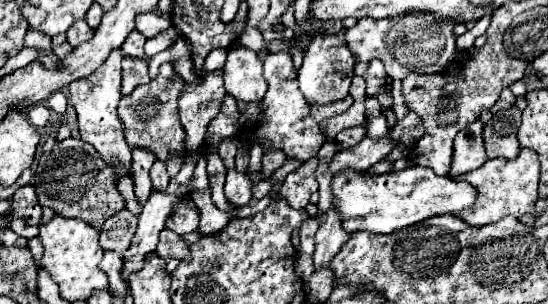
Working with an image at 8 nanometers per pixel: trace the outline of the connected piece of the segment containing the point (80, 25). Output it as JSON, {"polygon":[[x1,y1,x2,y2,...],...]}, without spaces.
{"polygon":[[84,19,76,21,76,23,66,31,68,43,70,43,72,47,82,45,82,43,84,43,84,41,88,41,92,35,94,35,94,29,92,29,92,27,88,27,88,23,86,23]]}

